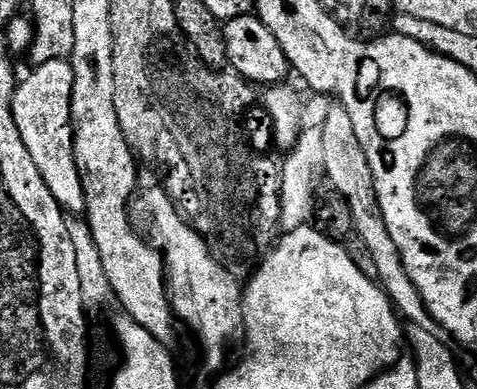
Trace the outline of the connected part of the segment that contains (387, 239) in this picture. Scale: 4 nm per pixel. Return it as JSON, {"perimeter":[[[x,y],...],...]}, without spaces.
{"perimeter":[[[334,103],[327,109],[327,118],[321,121],[323,129],[322,150],[324,163],[322,172],[327,173],[331,180],[330,188],[340,193],[351,212],[353,219],[354,236],[361,243],[365,243],[369,256],[373,258],[375,277],[384,293],[395,306],[395,312],[407,325],[416,324],[422,330],[429,331],[437,339],[450,342],[452,335],[435,322],[433,315],[425,307],[413,279],[405,271],[405,265],[401,263],[401,253],[397,251],[397,245],[393,243],[393,237],[389,235],[389,229],[385,227],[385,219],[381,215],[379,200],[375,194],[373,175],[369,171],[369,161],[365,159],[365,151],[361,147],[361,139],[357,139],[357,127],[353,127],[353,119],[349,119],[349,111],[341,103]]]}

